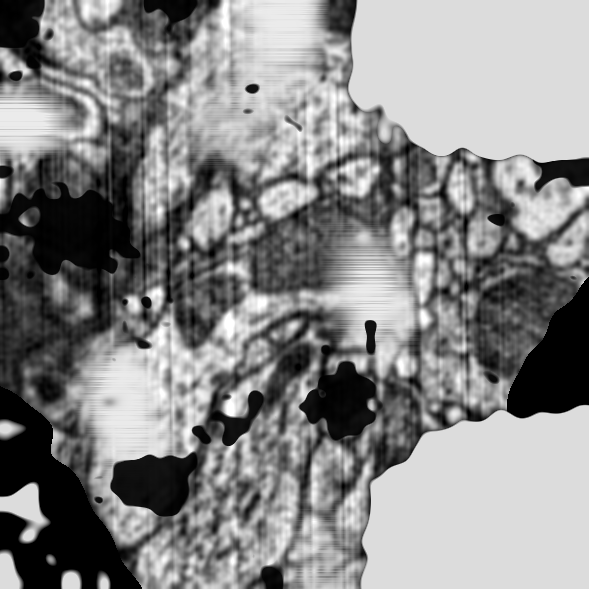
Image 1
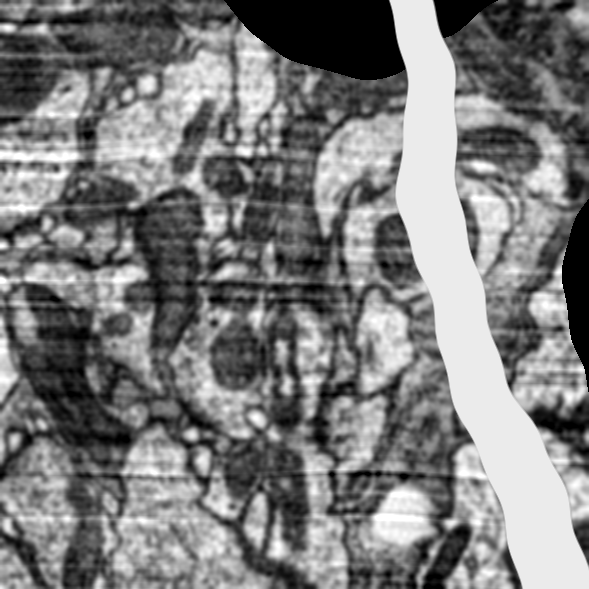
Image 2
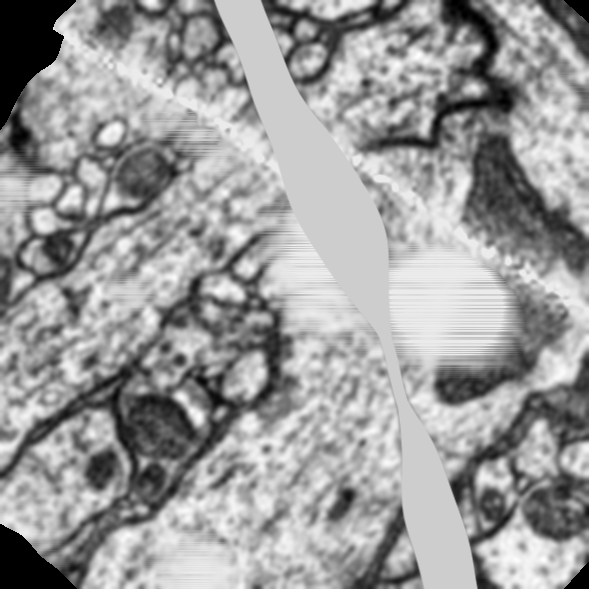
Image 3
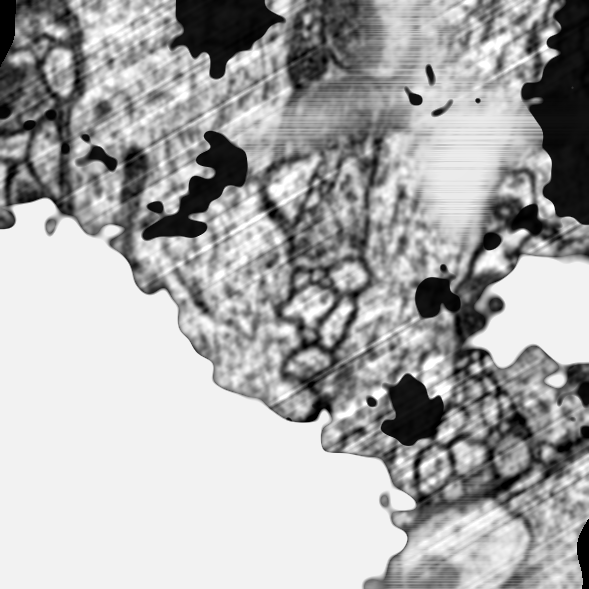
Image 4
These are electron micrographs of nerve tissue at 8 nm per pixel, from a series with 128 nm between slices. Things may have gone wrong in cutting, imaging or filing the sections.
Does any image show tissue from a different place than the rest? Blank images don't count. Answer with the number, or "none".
2

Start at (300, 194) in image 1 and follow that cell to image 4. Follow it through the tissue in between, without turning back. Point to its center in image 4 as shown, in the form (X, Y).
(309, 307)

